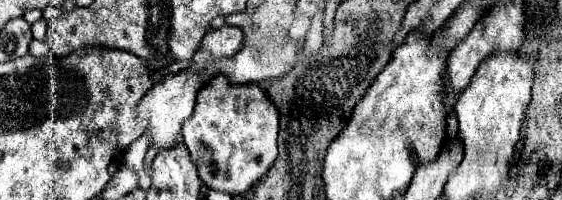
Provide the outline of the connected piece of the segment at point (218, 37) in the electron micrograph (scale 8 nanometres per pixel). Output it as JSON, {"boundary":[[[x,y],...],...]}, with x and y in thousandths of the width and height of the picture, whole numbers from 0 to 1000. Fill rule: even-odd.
{"boundary":[[[395,130],[388,150],[374,150],[363,180],[359,230],[370,240],[381,290],[409,290],[427,250],[431,200],[434,200],[431,140],[423,140],[423,130]]]}

